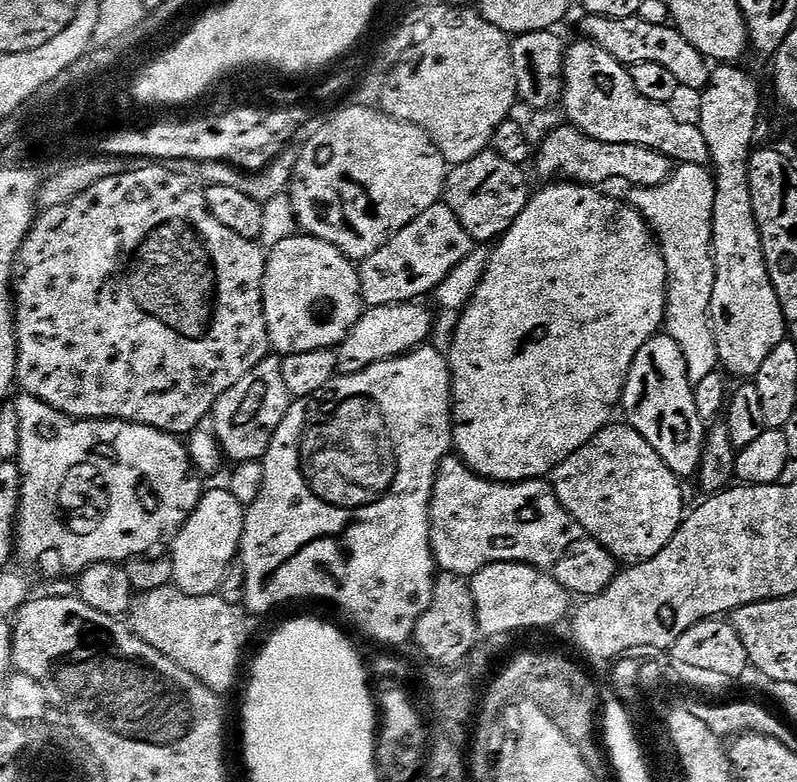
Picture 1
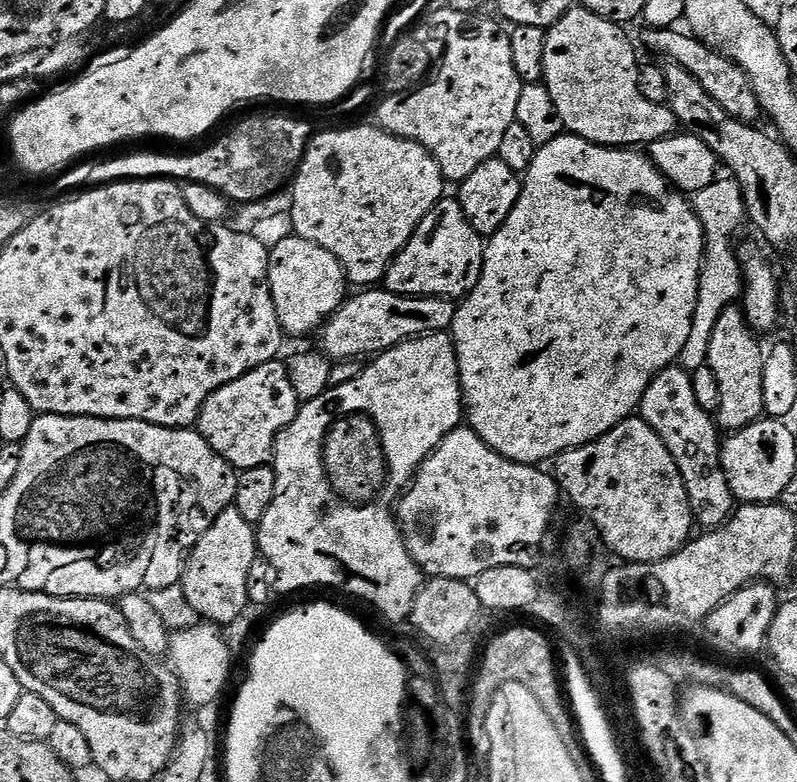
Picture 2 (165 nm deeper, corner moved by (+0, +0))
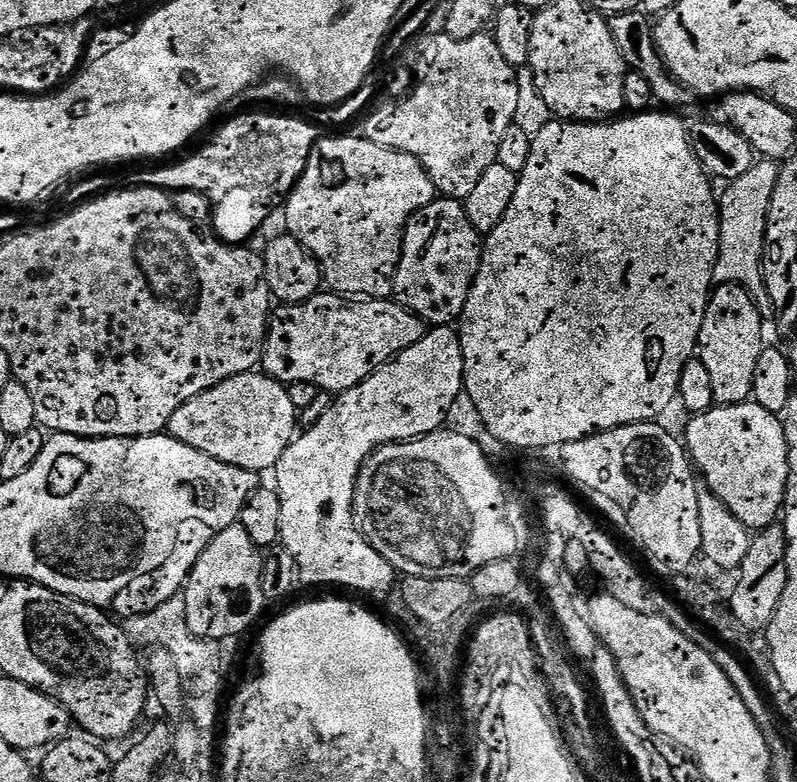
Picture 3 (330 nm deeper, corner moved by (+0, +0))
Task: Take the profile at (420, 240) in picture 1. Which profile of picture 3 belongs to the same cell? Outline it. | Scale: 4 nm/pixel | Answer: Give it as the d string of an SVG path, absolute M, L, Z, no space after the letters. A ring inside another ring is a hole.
M437 198L408 220L400 262L392 278L392 296L428 326L448 326L459 321L478 274L482 233L470 226L459 200Z

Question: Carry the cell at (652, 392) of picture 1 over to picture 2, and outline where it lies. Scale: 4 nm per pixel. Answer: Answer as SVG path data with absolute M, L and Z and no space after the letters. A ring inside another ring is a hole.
M679 366L663 368L654 382L650 382L638 412L656 431L658 438L662 438L666 450L670 450L684 479L693 521L699 527L701 524L704 530L715 530L728 523L738 507L738 501L730 490L730 482L726 482L720 457L722 440L716 437L718 425L706 410L702 410L702 406L698 406L691 375Z

